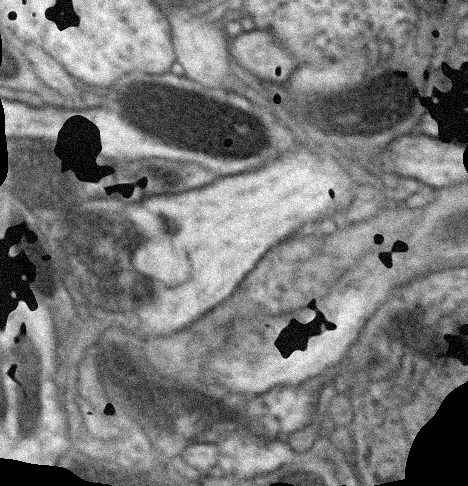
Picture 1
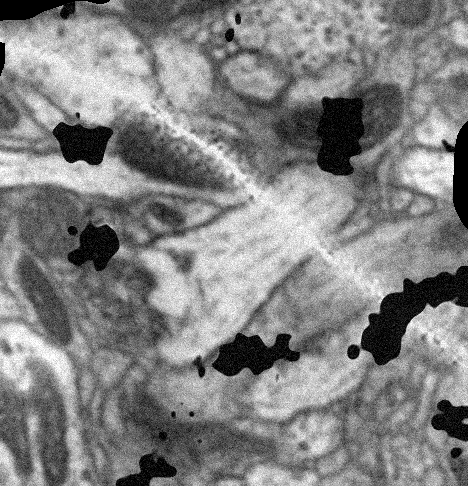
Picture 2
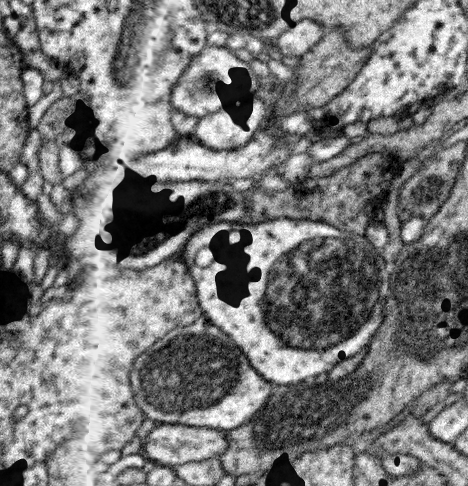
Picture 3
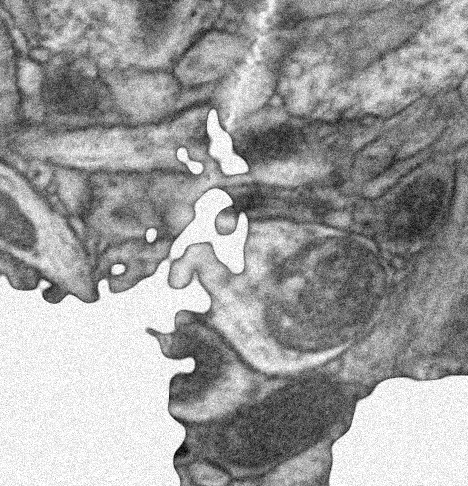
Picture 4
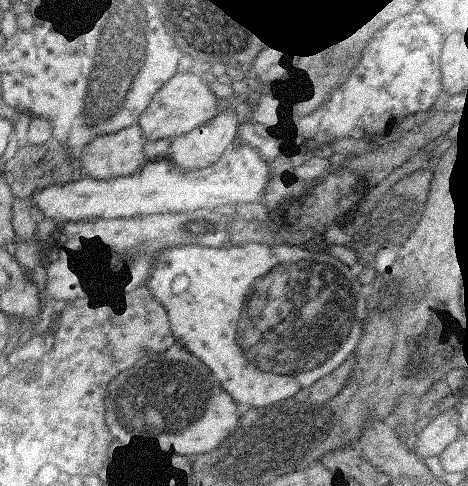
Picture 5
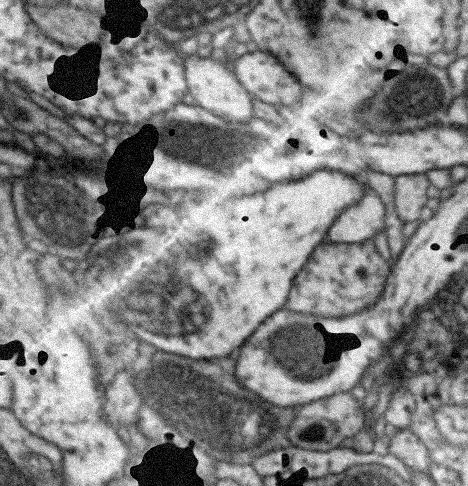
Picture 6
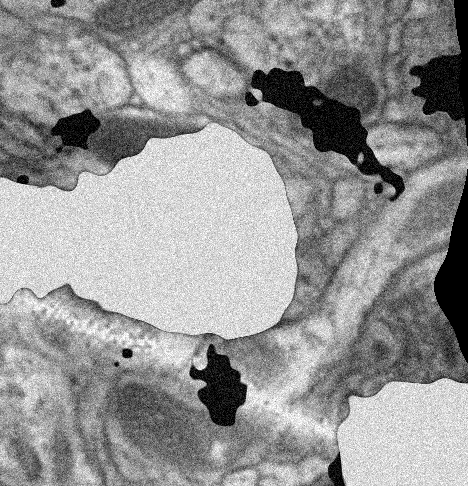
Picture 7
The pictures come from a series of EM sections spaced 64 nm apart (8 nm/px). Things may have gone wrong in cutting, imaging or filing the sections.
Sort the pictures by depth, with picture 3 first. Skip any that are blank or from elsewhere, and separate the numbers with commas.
3, 5, 4, 6, 7, 1, 2

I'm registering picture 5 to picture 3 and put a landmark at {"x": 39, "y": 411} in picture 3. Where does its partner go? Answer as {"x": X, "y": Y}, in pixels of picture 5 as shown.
{"x": 12, "y": 463}

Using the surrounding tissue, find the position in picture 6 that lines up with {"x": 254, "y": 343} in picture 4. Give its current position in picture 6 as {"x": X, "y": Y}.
{"x": 228, "y": 328}

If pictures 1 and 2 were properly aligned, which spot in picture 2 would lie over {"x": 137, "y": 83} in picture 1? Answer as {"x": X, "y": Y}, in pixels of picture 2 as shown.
{"x": 142, "y": 117}

